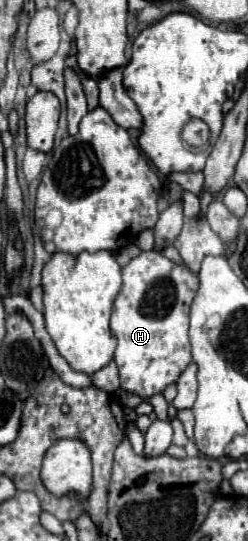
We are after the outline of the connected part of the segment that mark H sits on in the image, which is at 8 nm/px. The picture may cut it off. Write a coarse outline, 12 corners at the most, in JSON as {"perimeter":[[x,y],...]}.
{"perimeter":[[163,253],[123,267],[121,387],[163,393],[191,363],[199,277]]}

